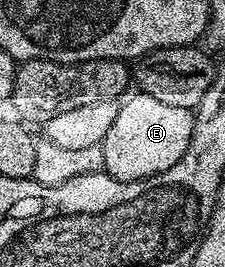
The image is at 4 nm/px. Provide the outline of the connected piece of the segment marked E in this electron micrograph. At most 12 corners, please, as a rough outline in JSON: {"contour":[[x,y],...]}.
{"contour":[[130,94],[99,145],[130,183],[187,153],[193,111]]}

